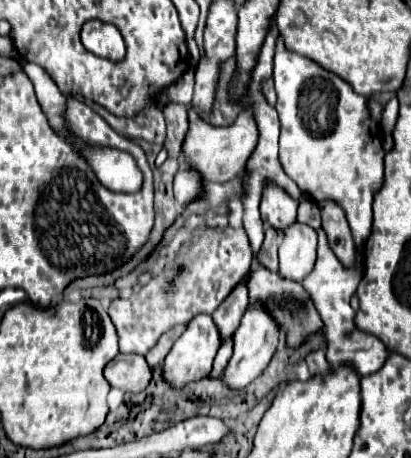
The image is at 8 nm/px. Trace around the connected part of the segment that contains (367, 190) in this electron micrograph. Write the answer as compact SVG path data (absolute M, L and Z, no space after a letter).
M281 38L275 52L275 90L281 120L279 160L283 170L313 200L331 198L347 214L355 246L361 250L371 234L373 194L383 182L381 126L369 118L367 98L359 96L331 72L317 68L303 56L285 52Z

